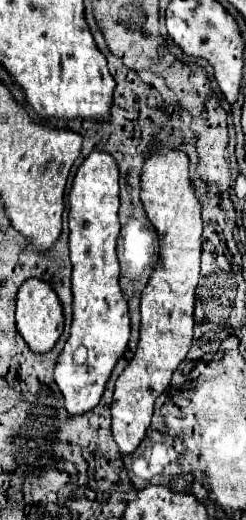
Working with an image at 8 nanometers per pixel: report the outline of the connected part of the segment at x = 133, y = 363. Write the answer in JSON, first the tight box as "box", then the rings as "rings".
{"box":[111,149,201,455],"rings":[[[153,149],[141,173],[141,201],[159,235],[159,263],[141,293],[141,339],[137,351],[115,383],[111,405],[113,437],[123,455],[133,453],[147,435],[155,399],[167,389],[173,371],[185,359],[193,339],[193,305],[199,283],[201,209],[189,179],[189,159],[175,149]]]}

